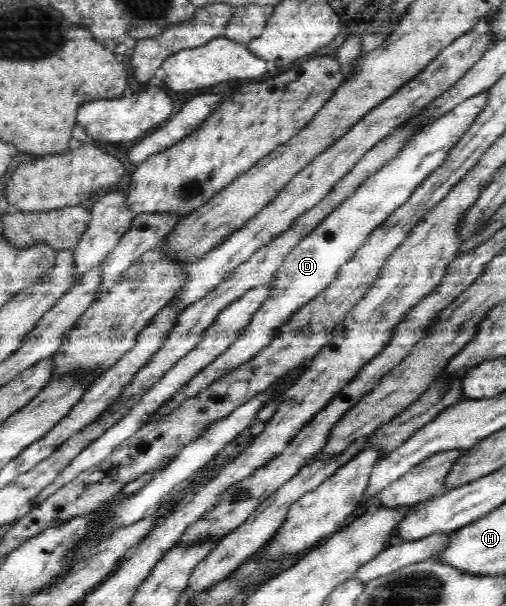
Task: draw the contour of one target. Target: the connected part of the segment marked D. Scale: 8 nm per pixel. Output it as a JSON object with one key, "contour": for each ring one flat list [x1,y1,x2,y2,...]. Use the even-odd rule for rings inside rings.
{"contour":[[482,90,462,104,451,109,450,112,438,117,438,120,430,122,428,128,416,134,398,154,396,154,386,166,380,168,366,182,362,183,344,202,334,208,314,230,308,233,286,254,282,264,274,274,270,297,262,302,252,321,243,328,238,340,232,346,222,352,214,362,194,375,172,398,168,399,161,407,160,412,154,412,149,416,148,423,155,423,167,414,170,414,184,399,192,398,198,391,213,381,220,378,225,372,240,366,241,363,251,359,257,351,261,351,272,340,273,333,288,319,296,314,297,310,312,300,332,279,336,278,342,266,364,244,368,235,377,227,393,210,402,206,412,191,437,167,444,162,448,151,464,136,468,127,476,120,477,114,485,106,489,91]]}

